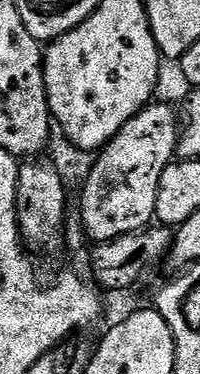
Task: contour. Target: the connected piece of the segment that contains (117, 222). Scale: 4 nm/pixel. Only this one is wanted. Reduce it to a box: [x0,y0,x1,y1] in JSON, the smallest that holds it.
[80,100,182,243]

